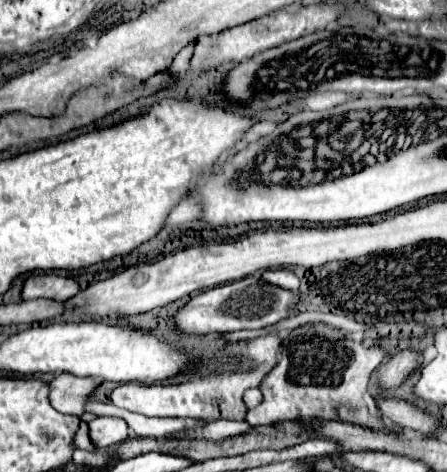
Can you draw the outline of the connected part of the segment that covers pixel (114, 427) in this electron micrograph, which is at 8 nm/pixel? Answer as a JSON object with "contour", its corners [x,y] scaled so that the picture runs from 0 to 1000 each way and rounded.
{"contour":[[[213,886],[199,894],[199,924],[213,953],[239,953],[289,924],[284,898],[266,886]]]}

